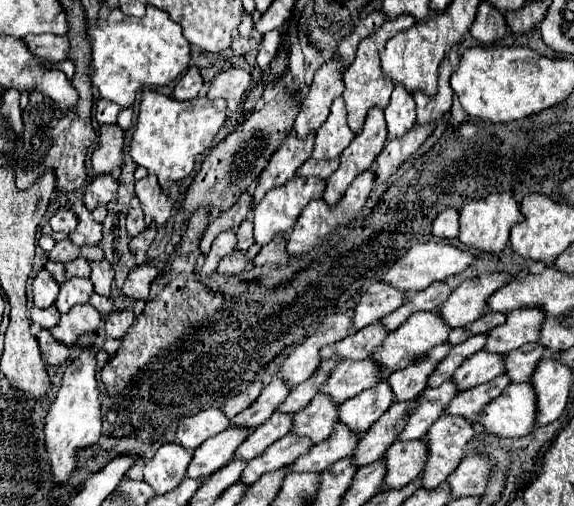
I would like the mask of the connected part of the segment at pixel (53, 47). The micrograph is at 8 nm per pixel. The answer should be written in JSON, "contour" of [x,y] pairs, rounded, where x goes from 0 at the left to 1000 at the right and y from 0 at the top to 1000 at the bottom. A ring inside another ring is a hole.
{"contour":[[[71,67],[71,71],[51,71],[44,75],[54,103],[75,115],[85,115],[92,123],[117,119],[120,103],[120,79],[113,71],[92,71],[92,67]]]}

